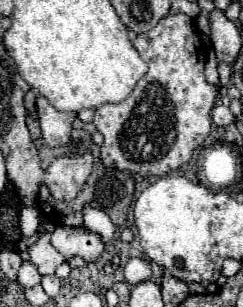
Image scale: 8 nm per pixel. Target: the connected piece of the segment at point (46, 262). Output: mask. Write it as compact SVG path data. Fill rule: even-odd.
M40 218L40 228L38 228L38 240L30 248L28 256L38 266L40 274L54 274L54 270L64 262L64 256L50 244L50 232L44 230L42 218Z

